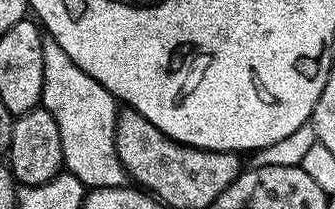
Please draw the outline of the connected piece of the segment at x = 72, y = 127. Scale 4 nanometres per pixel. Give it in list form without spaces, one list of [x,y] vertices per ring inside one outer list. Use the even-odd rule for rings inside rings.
[[[48,35],[42,36],[43,43],[43,91],[41,92],[41,105],[53,116],[55,123],[59,123],[59,143],[63,147],[63,165],[75,179],[79,179],[90,190],[119,189],[126,184],[127,174],[121,165],[117,154],[117,115],[119,102],[111,96],[107,87],[103,87],[87,71],[83,71],[55,43],[55,39]]]

